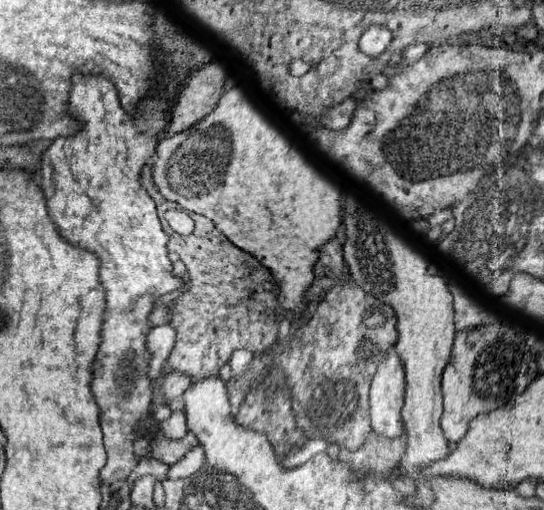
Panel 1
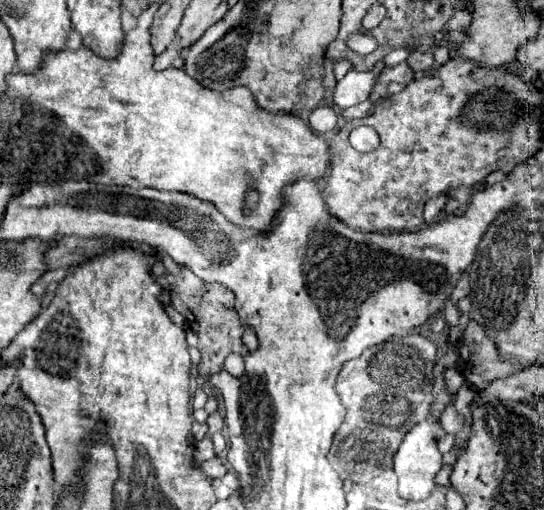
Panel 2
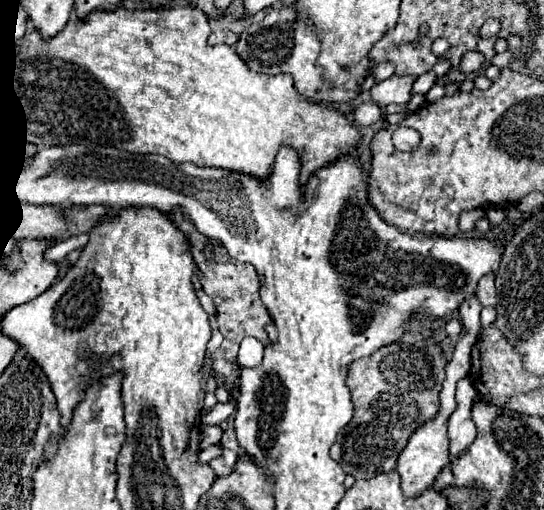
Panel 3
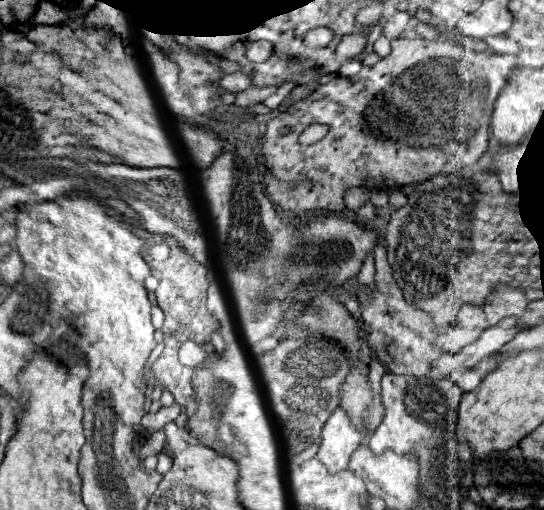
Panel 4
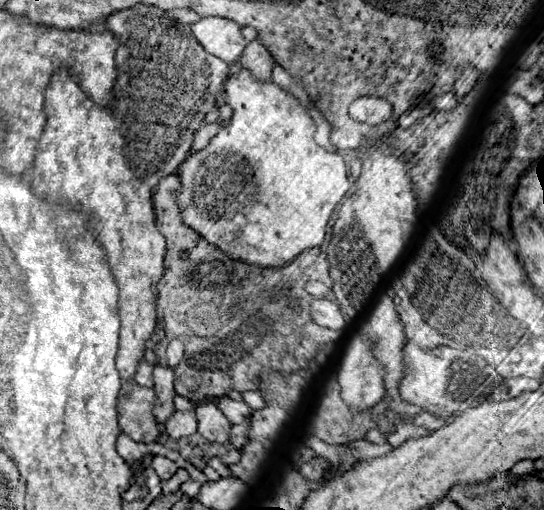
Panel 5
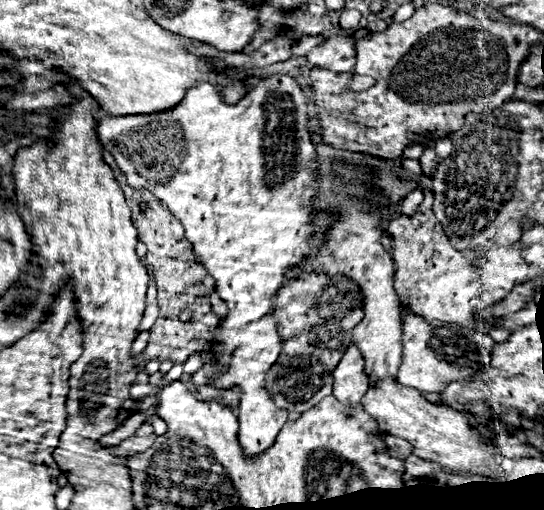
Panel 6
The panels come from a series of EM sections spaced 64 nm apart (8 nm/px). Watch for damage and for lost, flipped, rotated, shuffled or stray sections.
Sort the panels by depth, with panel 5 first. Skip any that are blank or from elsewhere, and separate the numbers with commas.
5, 1, 6, 4, 3, 2

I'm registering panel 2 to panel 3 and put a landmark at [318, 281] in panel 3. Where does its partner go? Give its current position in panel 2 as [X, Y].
[294, 290]

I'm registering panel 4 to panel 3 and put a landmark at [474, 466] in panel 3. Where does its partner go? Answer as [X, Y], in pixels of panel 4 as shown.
[390, 443]

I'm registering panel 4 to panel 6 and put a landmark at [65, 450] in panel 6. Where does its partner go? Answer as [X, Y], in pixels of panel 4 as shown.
[92, 490]

